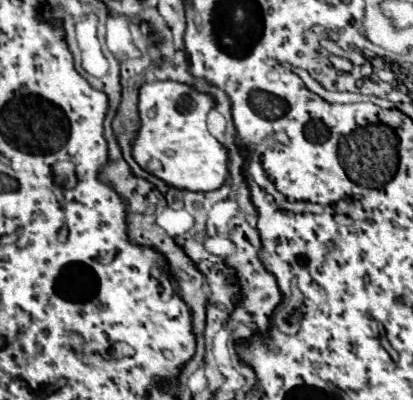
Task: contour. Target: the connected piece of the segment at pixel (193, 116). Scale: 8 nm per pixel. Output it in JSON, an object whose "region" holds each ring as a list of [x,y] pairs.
{"region":[[[172,81],[144,83],[138,91],[140,129],[132,143],[134,161],[168,187],[186,191],[214,191],[228,175],[226,149],[208,133],[206,115],[214,107],[210,95]]]}

